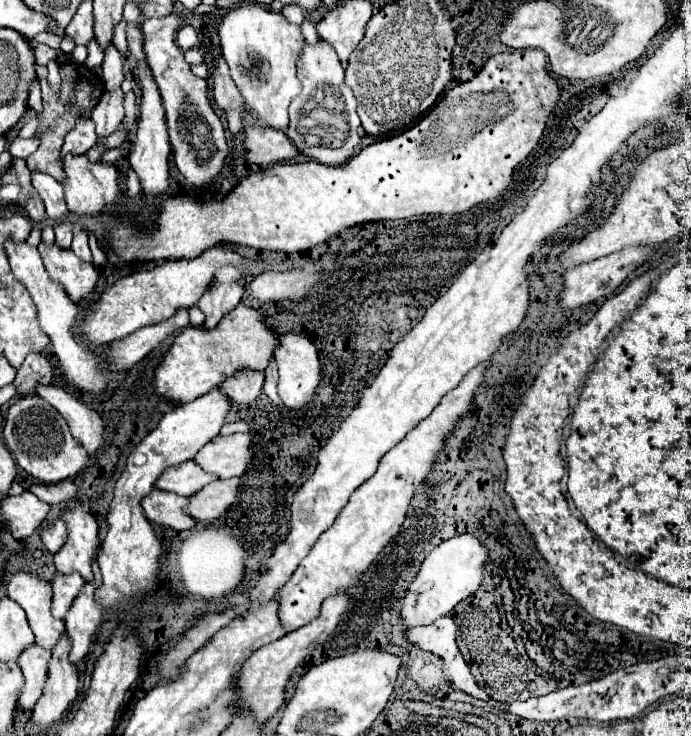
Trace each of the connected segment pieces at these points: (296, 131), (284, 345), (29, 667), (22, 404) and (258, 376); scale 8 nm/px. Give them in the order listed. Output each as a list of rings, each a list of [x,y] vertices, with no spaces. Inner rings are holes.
[[[319,41],[315,47],[303,45],[303,55],[297,67],[297,79],[303,89],[289,105],[289,129],[287,135],[299,147],[299,151],[323,165],[343,165],[351,159],[361,143],[359,115],[353,91],[345,85],[345,69],[333,47]]]
[[[279,333],[279,339],[281,345],[275,349],[275,361],[279,367],[279,397],[289,409],[301,409],[313,399],[315,389],[321,383],[321,363],[317,349],[309,339],[295,333]]]
[[[39,645],[25,649],[19,657],[19,667],[21,667],[23,677],[25,677],[25,687],[21,691],[19,705],[25,711],[33,711],[37,699],[43,693],[43,681],[47,681],[49,659],[51,659],[51,653],[47,653]]]
[[[37,395],[11,403],[3,427],[3,439],[17,465],[45,485],[75,477],[89,465],[87,453],[73,439],[67,421],[59,415],[59,411],[55,411],[55,407],[47,405],[47,401]]]
[[[241,371],[235,377],[229,377],[221,387],[233,403],[249,405],[261,395],[261,387],[265,383],[265,375],[257,371]]]

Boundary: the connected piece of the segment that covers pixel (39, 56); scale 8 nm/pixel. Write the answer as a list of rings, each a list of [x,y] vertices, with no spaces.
[[[35,43],[33,49],[35,49],[35,61],[37,61],[39,67],[47,67],[47,63],[53,61],[53,59],[57,57],[55,49],[51,49],[51,47],[47,47],[47,45],[39,45],[39,43]]]

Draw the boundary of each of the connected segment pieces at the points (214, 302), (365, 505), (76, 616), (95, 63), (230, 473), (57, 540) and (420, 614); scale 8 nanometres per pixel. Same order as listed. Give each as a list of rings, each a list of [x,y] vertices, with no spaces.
[[[223,267],[217,271],[211,289],[199,299],[197,307],[205,313],[205,327],[217,327],[219,321],[233,311],[245,291],[245,279],[233,267]]]
[[[485,361],[471,369],[463,377],[463,383],[451,389],[429,417],[425,417],[415,429],[409,431],[407,437],[403,437],[387,455],[383,455],[377,473],[351,495],[335,523],[315,541],[309,555],[299,563],[291,579],[279,591],[279,617],[287,631],[295,631],[297,627],[309,623],[319,613],[323,599],[335,595],[339,589],[349,587],[355,575],[367,571],[371,561],[399,533],[413,495],[433,473],[435,461],[441,451],[445,451],[445,443],[449,435],[459,427],[461,417],[471,411],[473,397],[483,385],[483,377],[491,369],[491,363],[493,361]]]
[[[93,567],[95,571],[95,583],[85,583],[77,599],[73,601],[73,607],[69,609],[65,617],[67,625],[67,637],[71,639],[71,665],[79,673],[83,657],[89,653],[89,647],[97,635],[97,629],[101,627],[101,611],[95,601],[95,585],[99,581],[99,567]]]
[[[93,38],[88,45],[88,55],[84,61],[84,66],[90,70],[102,65],[104,60],[104,52],[99,47],[95,38]]]
[[[251,433],[217,435],[195,457],[195,461],[219,479],[243,477],[251,469]]]
[[[61,519],[53,521],[51,525],[45,525],[41,531],[41,539],[51,553],[57,553],[67,541],[67,525]]]
[[[463,533],[453,539],[443,541],[439,547],[435,547],[423,561],[417,577],[413,579],[411,587],[405,593],[403,605],[401,605],[401,617],[403,625],[417,627],[417,625],[431,625],[441,615],[455,609],[461,601],[475,595],[475,591],[483,585],[485,579],[485,567],[491,563],[487,545],[471,535]]]

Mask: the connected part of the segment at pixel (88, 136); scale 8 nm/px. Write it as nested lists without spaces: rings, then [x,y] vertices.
[[[79,119],[75,127],[65,135],[65,143],[61,147],[61,159],[65,155],[85,155],[93,143],[97,141],[95,125],[91,119]]]

